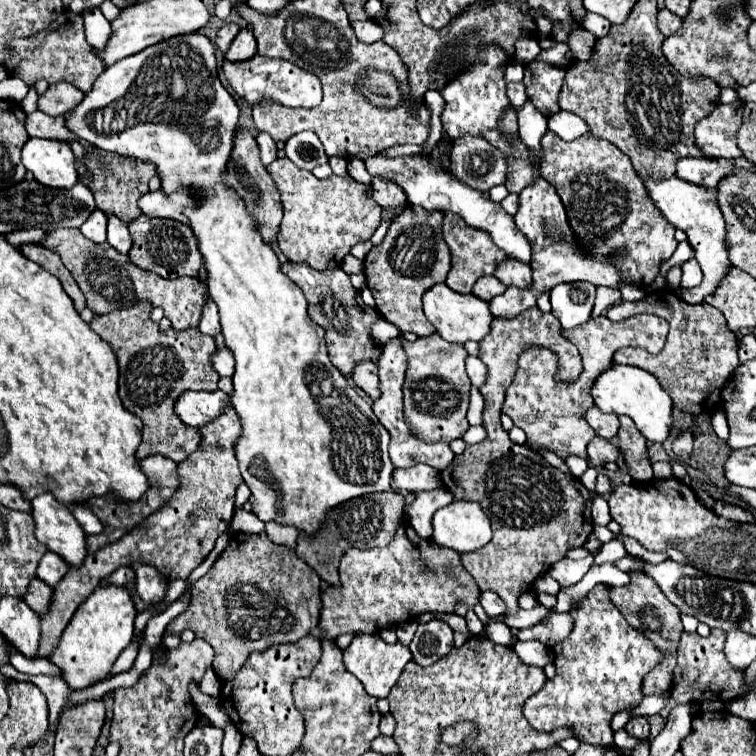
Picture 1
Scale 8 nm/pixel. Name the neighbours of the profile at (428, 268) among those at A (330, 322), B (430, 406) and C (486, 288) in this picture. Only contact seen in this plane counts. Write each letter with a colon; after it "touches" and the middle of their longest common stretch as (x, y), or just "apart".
A: touches (379, 312)
B: touches (426, 335)
C: apart

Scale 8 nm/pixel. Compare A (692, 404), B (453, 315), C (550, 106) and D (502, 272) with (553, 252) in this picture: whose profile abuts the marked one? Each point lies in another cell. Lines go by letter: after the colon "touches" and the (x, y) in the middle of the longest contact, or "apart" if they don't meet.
A: touches (635, 300)
B: touches (490, 310)
C: apart
D: touches (529, 284)

